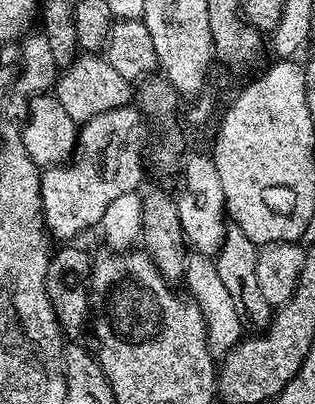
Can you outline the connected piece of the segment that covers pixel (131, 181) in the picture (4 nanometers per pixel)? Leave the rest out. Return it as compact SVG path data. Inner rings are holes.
M138 107L114 108L102 112L78 129L73 162L48 168L40 175L45 227L59 242L71 242L78 232L102 225L105 210L121 194L139 192L145 164L131 160L131 131L141 121Z

